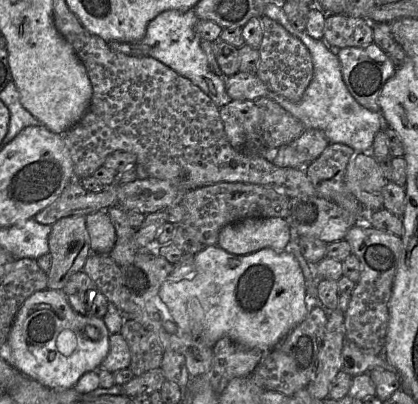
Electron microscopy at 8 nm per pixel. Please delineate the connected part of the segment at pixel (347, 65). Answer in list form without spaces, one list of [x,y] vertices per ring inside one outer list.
[[[372,43],[366,48],[343,48],[337,57],[352,97],[366,109],[380,112],[379,96],[385,83],[396,73],[388,54]]]

